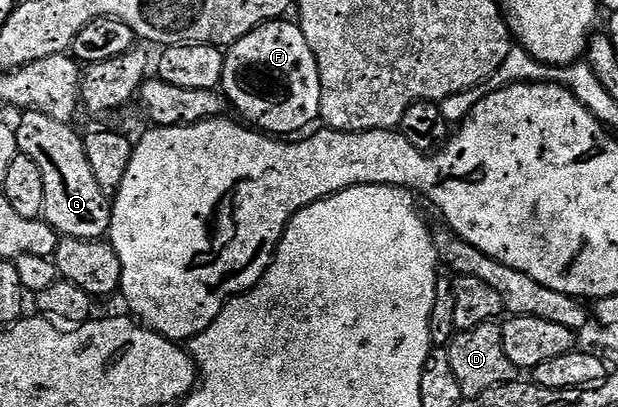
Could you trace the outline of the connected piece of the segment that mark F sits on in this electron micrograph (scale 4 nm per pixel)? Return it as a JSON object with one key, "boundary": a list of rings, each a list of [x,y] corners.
{"boundary":[[[289,21],[264,22],[224,51],[220,89],[228,105],[234,106],[250,127],[270,136],[300,135],[321,116],[319,64],[300,25]]]}

